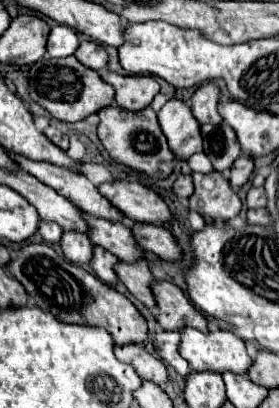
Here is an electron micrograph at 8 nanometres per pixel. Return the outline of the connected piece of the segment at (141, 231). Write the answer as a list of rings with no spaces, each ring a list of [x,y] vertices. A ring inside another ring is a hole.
[[[136,222],[132,228],[138,244],[160,256],[162,260],[168,262],[180,262],[184,258],[182,254],[182,246],[178,244],[178,240],[172,236],[172,232],[168,232],[166,228],[158,226],[158,224],[144,224],[144,222]]]

